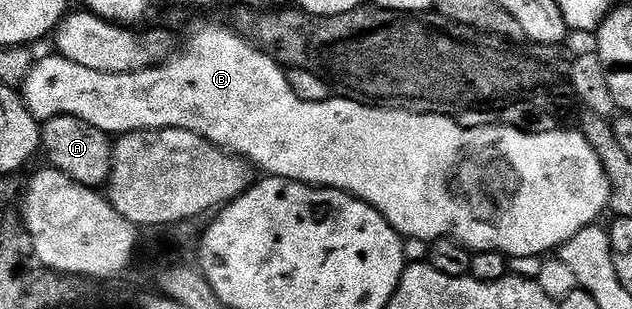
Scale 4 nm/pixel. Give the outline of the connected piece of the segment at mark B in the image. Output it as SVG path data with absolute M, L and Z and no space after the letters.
M203 25L195 29L187 37L187 46L183 50L172 52L166 61L152 65L150 69L133 71L132 73L102 73L89 71L89 67L81 67L81 63L73 63L69 59L52 55L40 56L35 62L33 71L23 81L21 96L28 111L40 123L60 117L73 115L77 119L85 119L85 123L93 123L101 131L109 135L136 133L146 129L184 129L201 135L206 141L236 153L245 161L250 161L256 170L264 169L264 174L273 177L283 177L287 181L300 181L302 185L314 185L325 189L340 189L343 193L350 193L353 197L360 197L369 203L384 219L399 232L399 236L406 239L421 239L428 243L450 239L472 251L484 249L497 251L504 257L527 257L527 241L535 239L561 239L564 245L578 230L587 225L594 225L600 220L599 216L608 208L610 199L610 183L603 170L597 152L584 139L579 131L570 133L566 127L554 129L552 133L529 133L526 129L514 129L502 123L492 123L485 127L465 127L460 125L454 116L441 113L410 113L404 109L381 109L361 101L350 99L332 99L321 103L309 103L297 95L293 95L293 87L289 87L284 66L279 65L269 55L259 49L254 49L244 37L239 36L234 29L223 25Z

